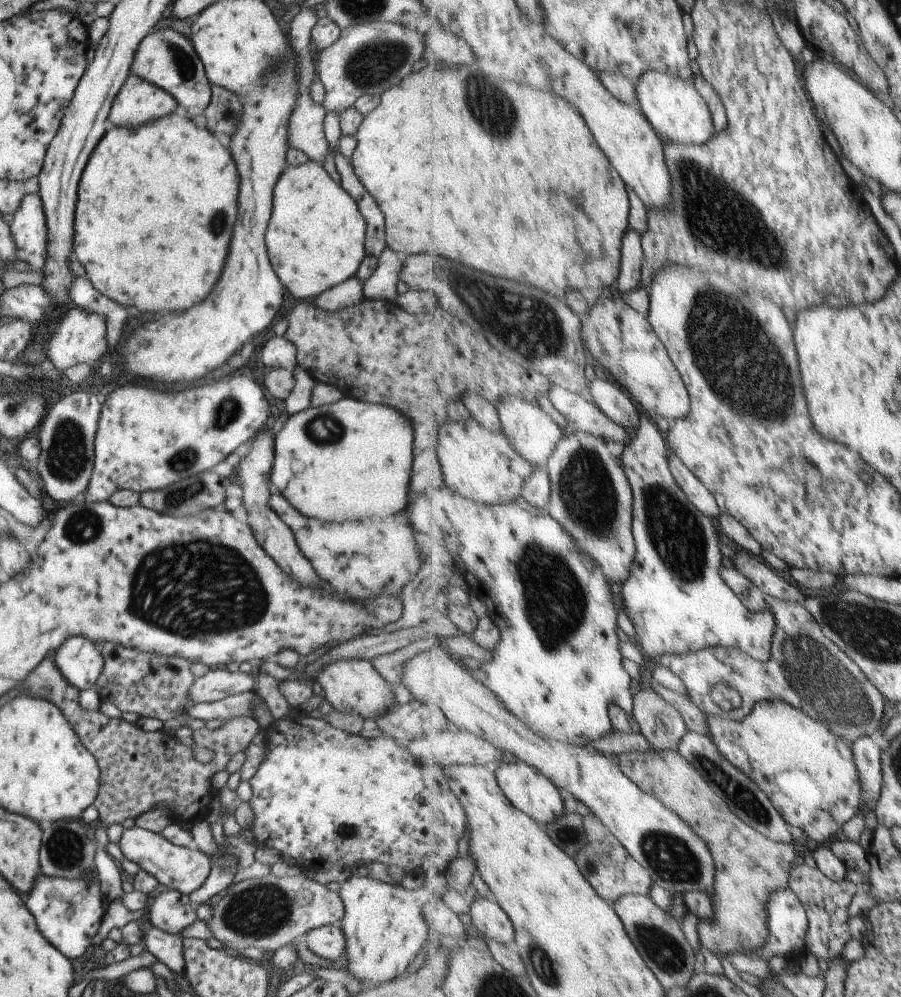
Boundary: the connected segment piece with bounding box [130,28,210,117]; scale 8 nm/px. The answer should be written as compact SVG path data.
M170 28L149 32L139 41L132 58L130 74L168 92L176 100L177 106L183 107L190 117L202 114L209 104L209 82L191 41Z

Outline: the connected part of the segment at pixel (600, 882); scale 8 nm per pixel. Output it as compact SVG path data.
M589 809L585 814L584 823L589 844L578 852L575 860L581 866L583 874L590 879L590 883L599 892L599 896L614 906L625 895L649 895L654 886L651 872L634 859L632 854L597 815Z

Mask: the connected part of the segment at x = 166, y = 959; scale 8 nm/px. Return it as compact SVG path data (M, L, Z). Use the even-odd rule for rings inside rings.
M157 927L150 928L144 934L148 952L167 966L177 977L183 976L184 960L182 957L182 940L177 935L170 935Z

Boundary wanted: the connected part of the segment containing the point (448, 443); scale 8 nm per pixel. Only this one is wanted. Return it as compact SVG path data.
M473 416L465 422L451 420L442 426L438 454L447 486L465 498L486 505L520 500L525 480L536 471L536 467L543 466L527 460L504 429L492 431Z

